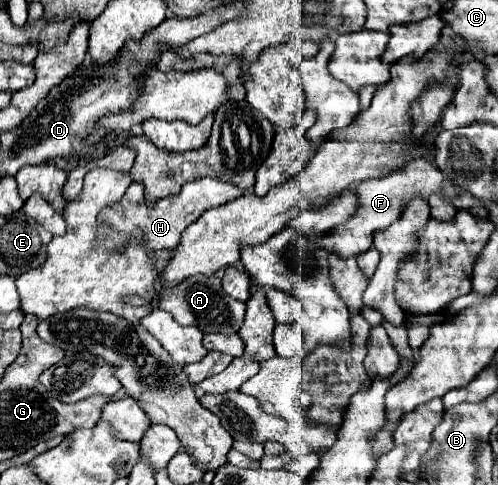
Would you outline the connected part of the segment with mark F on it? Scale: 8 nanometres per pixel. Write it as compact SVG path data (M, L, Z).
M419 157L417 161L409 161L409 165L405 165L405 169L401 173L389 173L387 177L381 177L381 179L361 181L355 189L355 195L359 201L357 213L349 221L335 225L327 235L319 237L315 241L315 245L327 249L329 253L337 253L339 257L359 255L359 251L365 251L371 247L373 233L377 229L385 229L401 217L401 207L405 207L409 199L413 199L413 197L429 199L429 195L433 191L443 191L443 183L447 183L447 181L449 179L431 161L427 161L423 157Z

